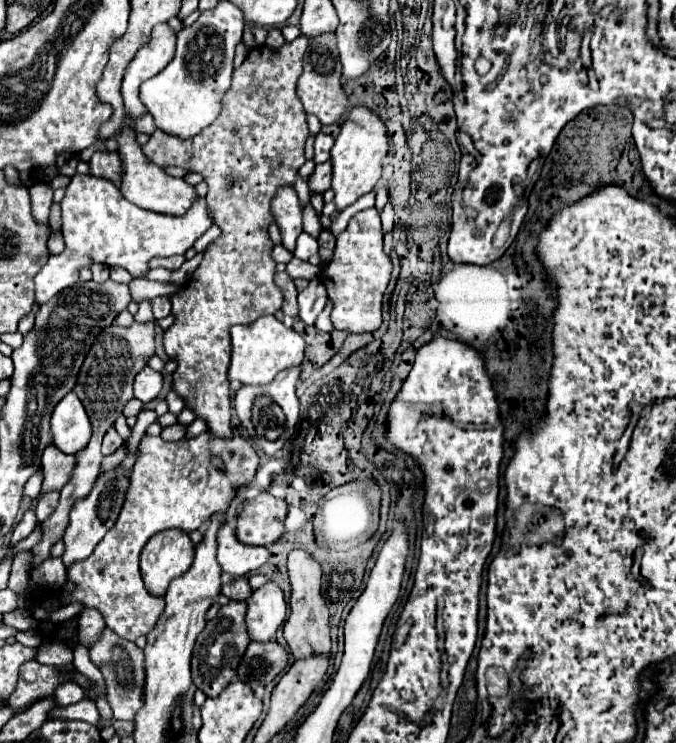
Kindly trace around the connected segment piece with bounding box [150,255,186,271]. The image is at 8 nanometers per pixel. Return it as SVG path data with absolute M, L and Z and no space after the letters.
M166 257L166 259L152 259L150 261L150 267L166 267L166 269L180 269L180 265L184 263L186 259L184 257Z

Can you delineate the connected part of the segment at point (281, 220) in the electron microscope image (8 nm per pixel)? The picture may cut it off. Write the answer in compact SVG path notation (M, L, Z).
M278 187L272 197L270 211L274 223L282 233L282 245L288 251L294 251L296 237L302 233L302 207L294 187Z

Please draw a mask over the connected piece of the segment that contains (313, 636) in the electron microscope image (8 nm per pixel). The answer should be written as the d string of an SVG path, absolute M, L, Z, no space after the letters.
M292 551L288 557L288 573L290 573L290 585L292 585L290 617L284 623L284 639L288 643L288 649L294 661L306 659L310 655L328 657L330 655L330 627L328 627L328 609L320 595L322 569L306 551Z

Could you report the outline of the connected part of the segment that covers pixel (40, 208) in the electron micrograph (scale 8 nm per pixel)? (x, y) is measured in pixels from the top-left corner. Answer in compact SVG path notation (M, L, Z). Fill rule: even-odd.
M36 183L30 187L30 197L32 197L32 215L34 215L36 223L48 225L50 205L52 205L52 189L46 183Z

